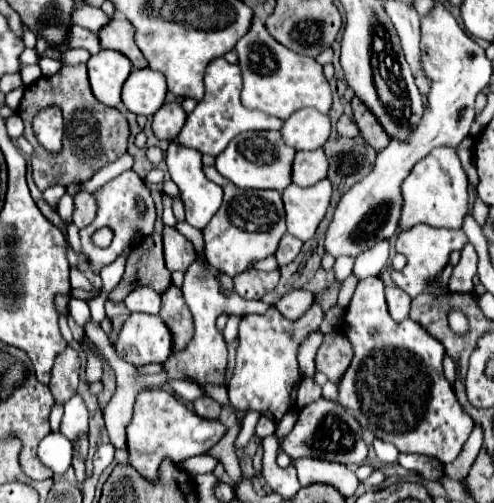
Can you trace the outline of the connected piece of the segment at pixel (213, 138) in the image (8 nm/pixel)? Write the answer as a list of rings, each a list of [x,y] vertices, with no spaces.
[[[214,58],[206,66],[204,86],[206,86],[206,96],[202,98],[202,102],[196,104],[194,112],[188,114],[184,128],[176,138],[176,142],[180,142],[182,146],[190,146],[190,148],[196,148],[202,154],[216,156],[240,132],[280,130],[280,126],[282,126],[280,118],[272,118],[272,116],[268,116],[264,112],[258,112],[258,110],[248,110],[240,104],[242,76],[240,76],[240,68],[236,64],[228,64],[224,58]]]

